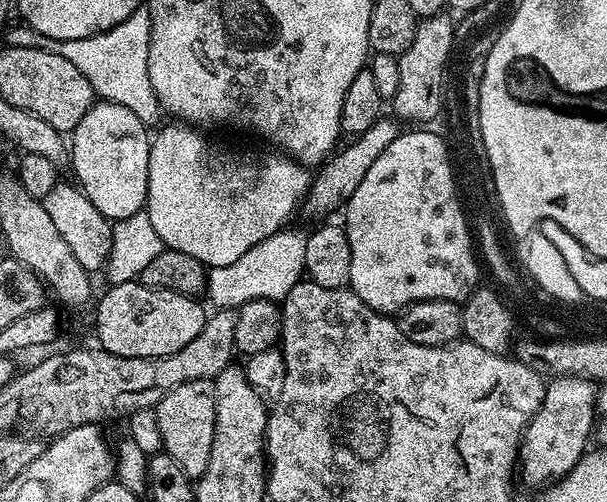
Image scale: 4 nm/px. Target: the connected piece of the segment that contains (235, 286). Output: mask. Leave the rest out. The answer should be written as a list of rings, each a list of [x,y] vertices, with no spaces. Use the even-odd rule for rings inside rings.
[[[286,228],[253,245],[235,260],[235,264],[212,267],[206,275],[206,295],[213,302],[212,305],[218,309],[235,310],[247,300],[284,301],[291,288],[302,281],[307,260],[309,235],[304,229],[293,229]]]

